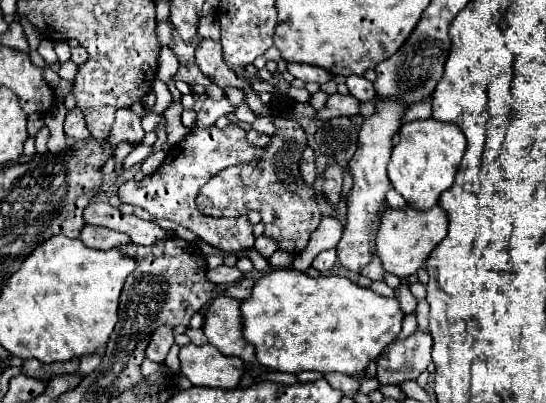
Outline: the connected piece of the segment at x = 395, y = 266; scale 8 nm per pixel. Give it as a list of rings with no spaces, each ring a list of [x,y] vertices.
[[[437,205],[427,213],[419,213],[411,207],[407,207],[405,211],[387,209],[377,237],[377,253],[383,263],[383,269],[387,273],[397,275],[399,279],[407,279],[415,275],[419,267],[427,261],[431,251],[443,241],[445,235],[447,235],[447,215]]]

